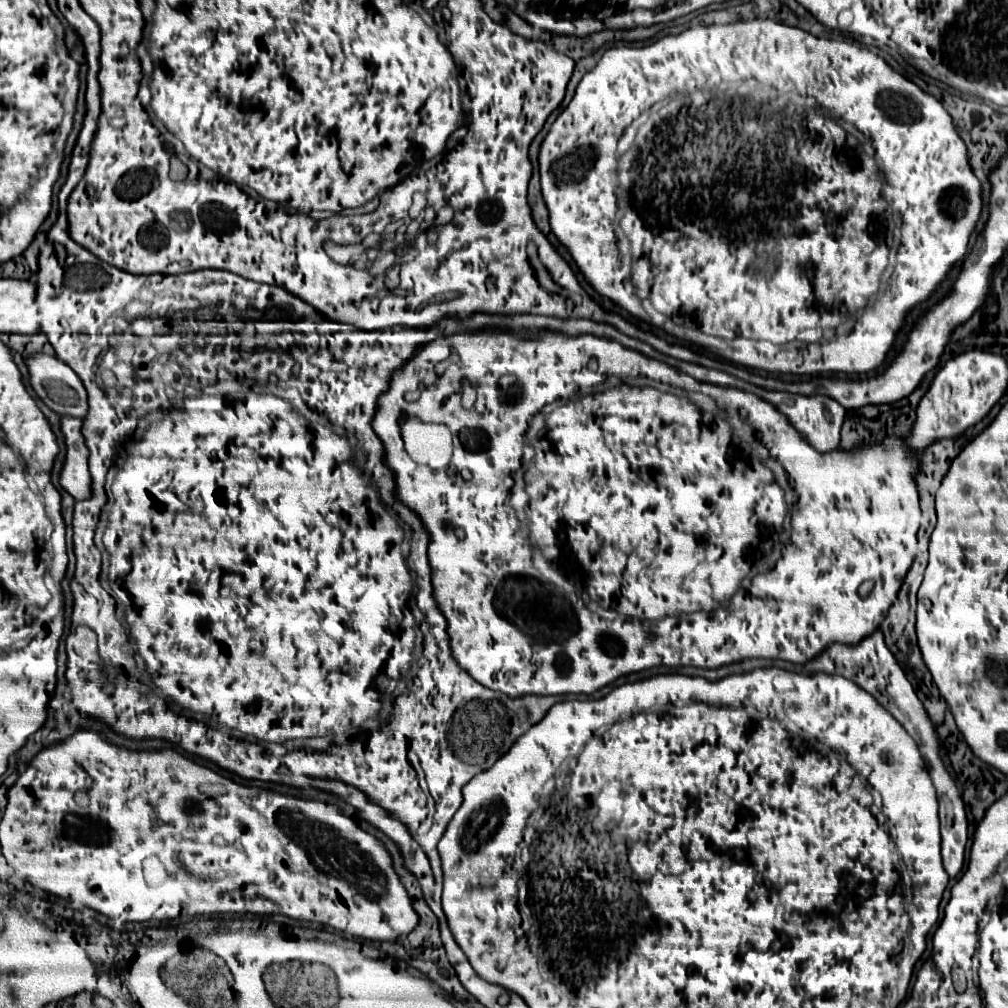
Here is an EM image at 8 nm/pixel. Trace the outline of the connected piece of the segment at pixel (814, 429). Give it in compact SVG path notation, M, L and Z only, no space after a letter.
M759 387L765 395L763 399L775 403L781 407L781 411L791 419L791 423L795 423L795 427L799 427L799 431L803 431L807 435L807 439L811 439L811 445L817 447L817 451L833 451L839 447L839 431L843 425L843 417L845 417L845 409L831 397L827 395L793 395L787 391L773 391L773 389L763 389Z

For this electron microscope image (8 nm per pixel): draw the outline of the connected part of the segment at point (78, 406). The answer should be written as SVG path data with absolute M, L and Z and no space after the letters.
M39 353L27 359L27 365L31 371L31 385L49 409L69 417L87 415L87 391L79 375L67 363Z

